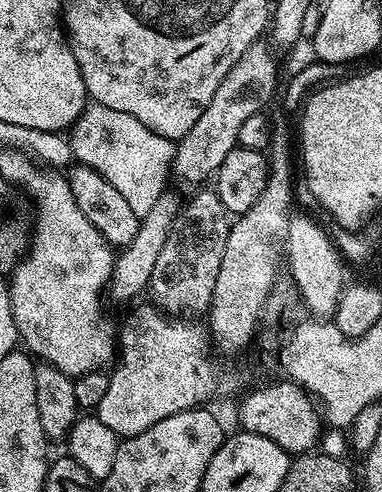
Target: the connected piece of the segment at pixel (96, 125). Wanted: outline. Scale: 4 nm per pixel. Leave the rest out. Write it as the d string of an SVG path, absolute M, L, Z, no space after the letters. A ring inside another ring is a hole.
M89 102L72 124L67 141L73 160L102 173L102 177L106 177L106 181L122 193L126 205L130 205L130 213L140 220L150 213L150 209L154 209L158 197L165 194L164 185L170 180L172 170L173 140L146 129L138 117L118 113L118 109L109 109L101 103Z

